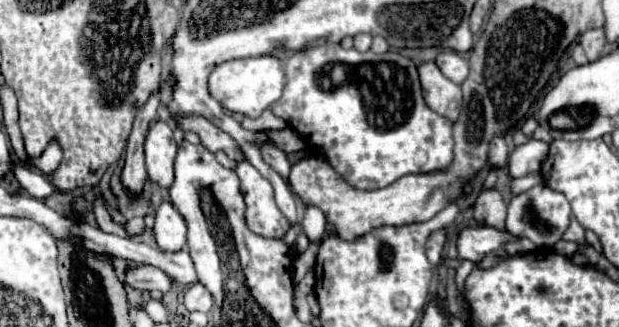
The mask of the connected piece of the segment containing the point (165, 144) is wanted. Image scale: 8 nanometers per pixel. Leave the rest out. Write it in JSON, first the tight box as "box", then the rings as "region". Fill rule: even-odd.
{"box":[146,122,176,188],"region":[[[154,122],[146,134],[146,172],[152,182],[168,188],[174,182],[174,156],[176,156],[176,140],[172,136],[172,128],[166,122]]]}

